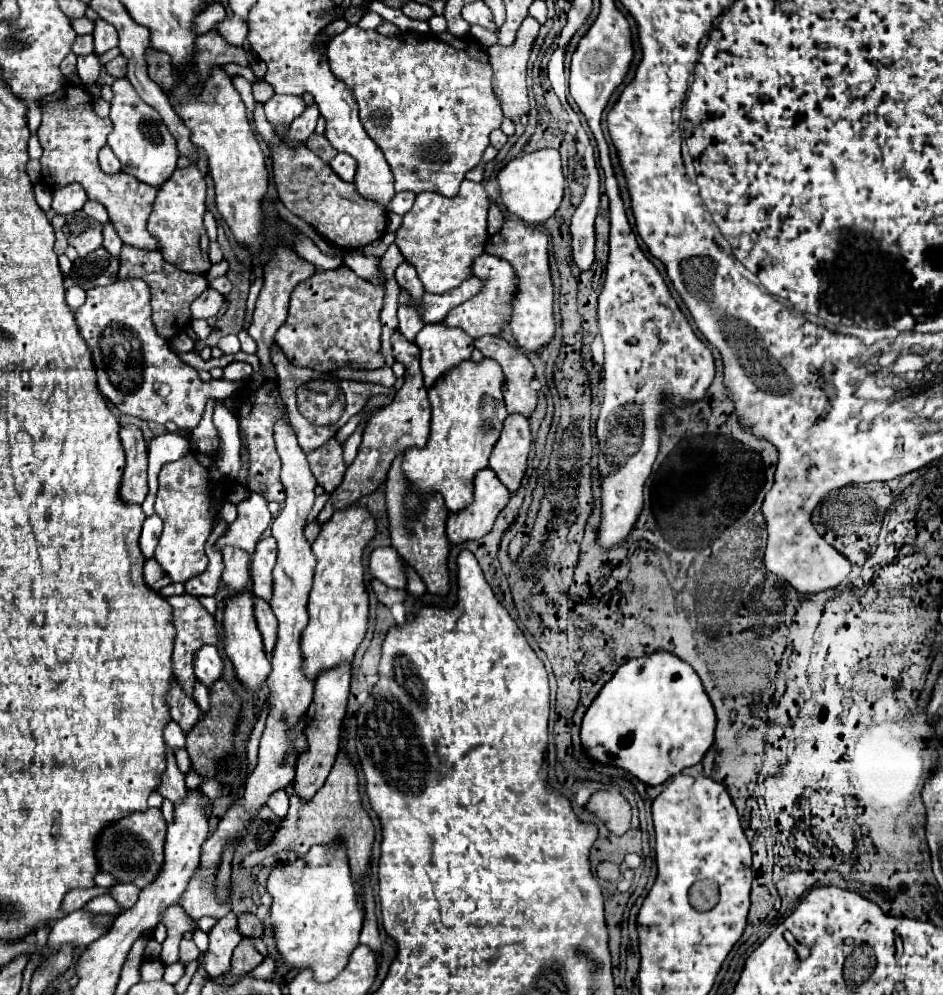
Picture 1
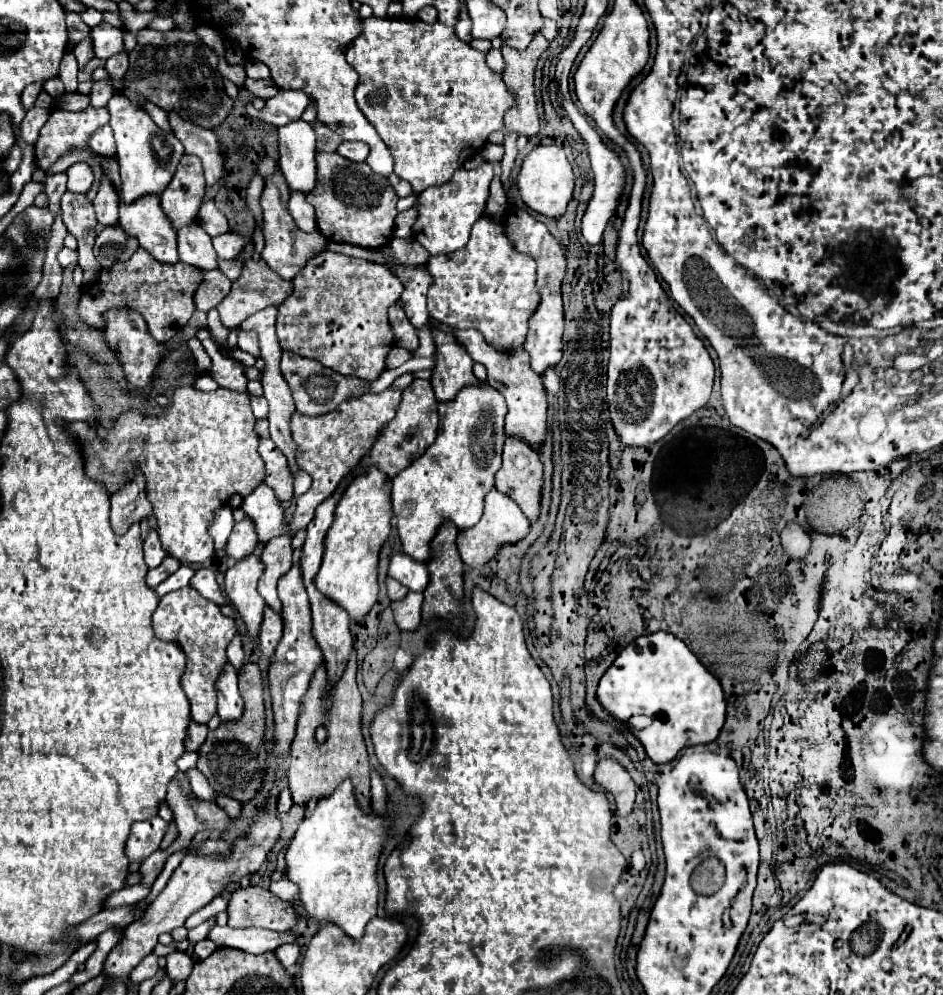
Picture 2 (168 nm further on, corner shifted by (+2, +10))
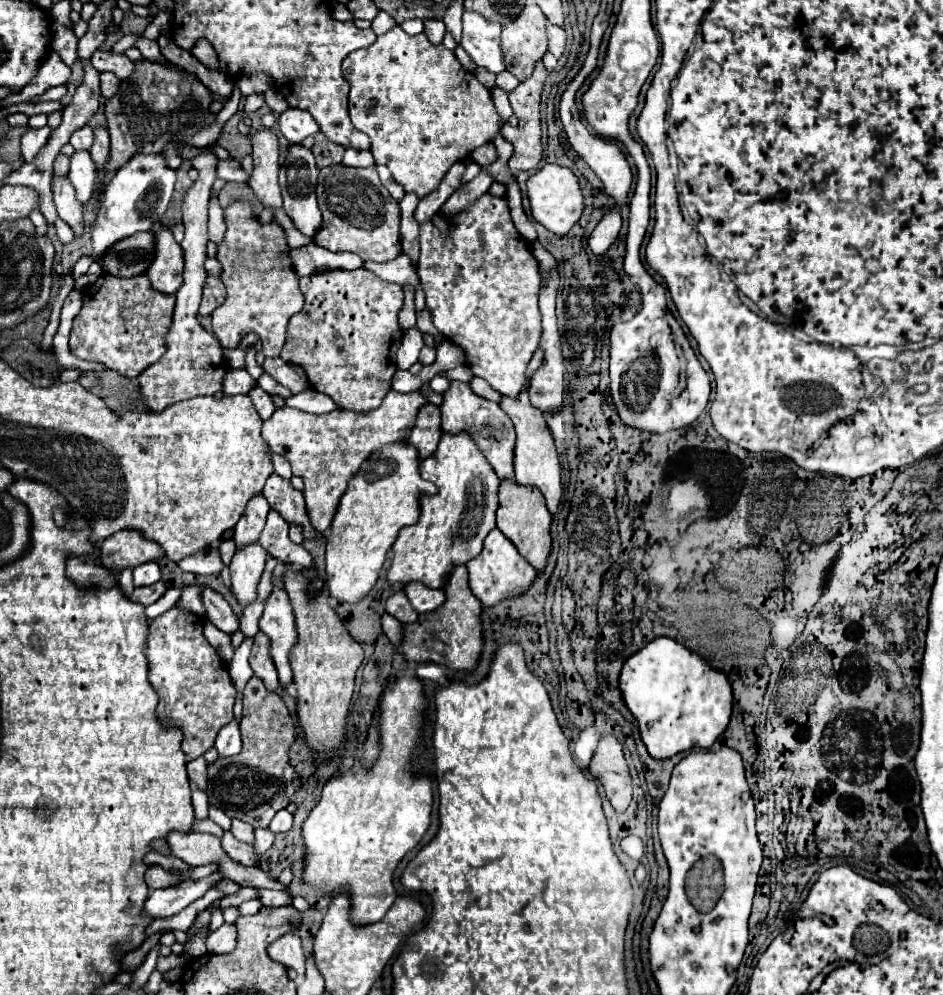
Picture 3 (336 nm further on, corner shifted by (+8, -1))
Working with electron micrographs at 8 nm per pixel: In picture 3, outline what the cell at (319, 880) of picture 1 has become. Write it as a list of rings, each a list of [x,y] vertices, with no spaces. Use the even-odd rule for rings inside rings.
[[[413,670],[397,672],[397,684],[383,692],[379,702],[379,726],[381,726],[381,754],[371,770],[345,770],[339,778],[331,778],[321,794],[321,800],[311,810],[303,822],[303,842],[305,842],[305,868],[303,882],[311,888],[327,892],[329,898],[335,898],[341,892],[349,894],[349,916],[351,924],[357,928],[379,922],[385,912],[395,902],[393,888],[393,870],[399,860],[417,846],[429,828],[433,792],[431,780],[427,776],[415,778],[409,772],[411,752],[419,740],[419,730],[423,724],[425,698],[421,694],[421,684]]]

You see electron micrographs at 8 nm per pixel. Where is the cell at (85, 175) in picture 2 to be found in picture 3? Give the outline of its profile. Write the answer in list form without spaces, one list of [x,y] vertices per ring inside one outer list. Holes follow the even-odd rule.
[[[75,152],[71,158],[71,168],[69,168],[69,180],[75,186],[77,200],[85,204],[91,196],[91,184],[95,180],[95,166],[91,164],[91,154],[89,152]]]

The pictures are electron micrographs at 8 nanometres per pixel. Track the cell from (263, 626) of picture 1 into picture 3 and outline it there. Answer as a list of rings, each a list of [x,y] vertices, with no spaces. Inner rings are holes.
[[[257,632],[255,644],[253,644],[253,650],[249,656],[249,664],[255,672],[255,676],[259,676],[265,682],[267,690],[273,692],[279,686],[279,678],[277,678],[277,668],[273,664],[269,650],[271,650],[271,640],[263,632]]]

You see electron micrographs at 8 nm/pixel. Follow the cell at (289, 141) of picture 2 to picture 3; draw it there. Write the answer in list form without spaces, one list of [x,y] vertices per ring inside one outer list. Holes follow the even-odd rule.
[[[291,144],[287,148],[287,158],[281,164],[279,170],[279,186],[281,186],[281,194],[283,194],[283,208],[287,212],[287,216],[293,220],[293,224],[305,234],[305,236],[315,236],[315,232],[319,230],[321,224],[321,212],[317,206],[317,198],[315,198],[315,184],[317,184],[317,164],[313,158],[313,152],[309,148],[305,148],[303,144]]]

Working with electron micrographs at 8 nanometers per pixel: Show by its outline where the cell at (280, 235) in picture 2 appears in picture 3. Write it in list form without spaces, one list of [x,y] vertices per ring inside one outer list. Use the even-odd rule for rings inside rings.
[[[259,130],[253,136],[253,162],[255,162],[255,170],[251,174],[249,186],[253,188],[255,196],[263,202],[263,206],[275,212],[277,208],[283,206],[283,200],[277,182],[279,142],[273,132]]]

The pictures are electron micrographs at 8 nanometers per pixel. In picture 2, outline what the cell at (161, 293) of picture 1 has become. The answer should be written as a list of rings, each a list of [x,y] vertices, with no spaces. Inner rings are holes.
[[[139,249],[129,261],[117,263],[111,269],[103,269],[99,285],[95,281],[89,293],[81,293],[79,317],[87,327],[101,331],[101,313],[105,313],[105,309],[117,309],[117,305],[125,305],[125,309],[137,309],[137,313],[141,313],[155,341],[167,343],[193,315],[193,293],[197,291],[199,283],[201,269],[195,269],[187,263],[165,265],[153,259],[145,249]]]

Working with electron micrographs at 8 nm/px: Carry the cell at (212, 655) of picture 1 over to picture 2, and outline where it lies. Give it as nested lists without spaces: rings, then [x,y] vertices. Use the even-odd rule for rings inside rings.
[[[229,663],[217,679],[217,699],[217,715],[221,721],[241,719],[243,699],[237,689],[237,673]]]

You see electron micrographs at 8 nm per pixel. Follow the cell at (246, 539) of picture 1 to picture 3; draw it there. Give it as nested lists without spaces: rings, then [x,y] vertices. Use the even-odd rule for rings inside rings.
[[[271,510],[267,514],[267,524],[265,524],[263,532],[261,532],[259,544],[273,558],[277,558],[281,562],[291,562],[291,564],[295,564],[299,568],[313,566],[311,554],[303,546],[291,542],[291,538],[289,538],[289,524],[285,520],[281,520],[281,516],[275,510]]]

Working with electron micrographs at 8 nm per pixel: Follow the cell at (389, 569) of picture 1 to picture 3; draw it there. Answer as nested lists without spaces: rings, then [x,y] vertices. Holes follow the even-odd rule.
[[[409,582],[403,586],[403,592],[407,594],[411,606],[421,614],[421,612],[431,612],[435,608],[439,608],[445,600],[445,594],[441,590],[433,590],[427,588],[421,582]]]

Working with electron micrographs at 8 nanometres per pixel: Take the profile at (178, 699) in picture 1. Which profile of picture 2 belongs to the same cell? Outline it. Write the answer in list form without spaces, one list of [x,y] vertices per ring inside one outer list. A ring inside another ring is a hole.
[[[195,721],[189,723],[189,731],[187,731],[187,739],[185,739],[185,749],[187,751],[199,751],[199,747],[205,743],[207,737],[207,725],[199,725]]]

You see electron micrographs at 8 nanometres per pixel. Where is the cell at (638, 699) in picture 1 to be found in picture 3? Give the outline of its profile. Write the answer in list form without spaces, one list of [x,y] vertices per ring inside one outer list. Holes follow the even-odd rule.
[[[667,636],[655,638],[625,660],[619,690],[639,724],[649,756],[655,760],[667,760],[691,748],[711,748],[729,724],[733,694],[727,676]]]

